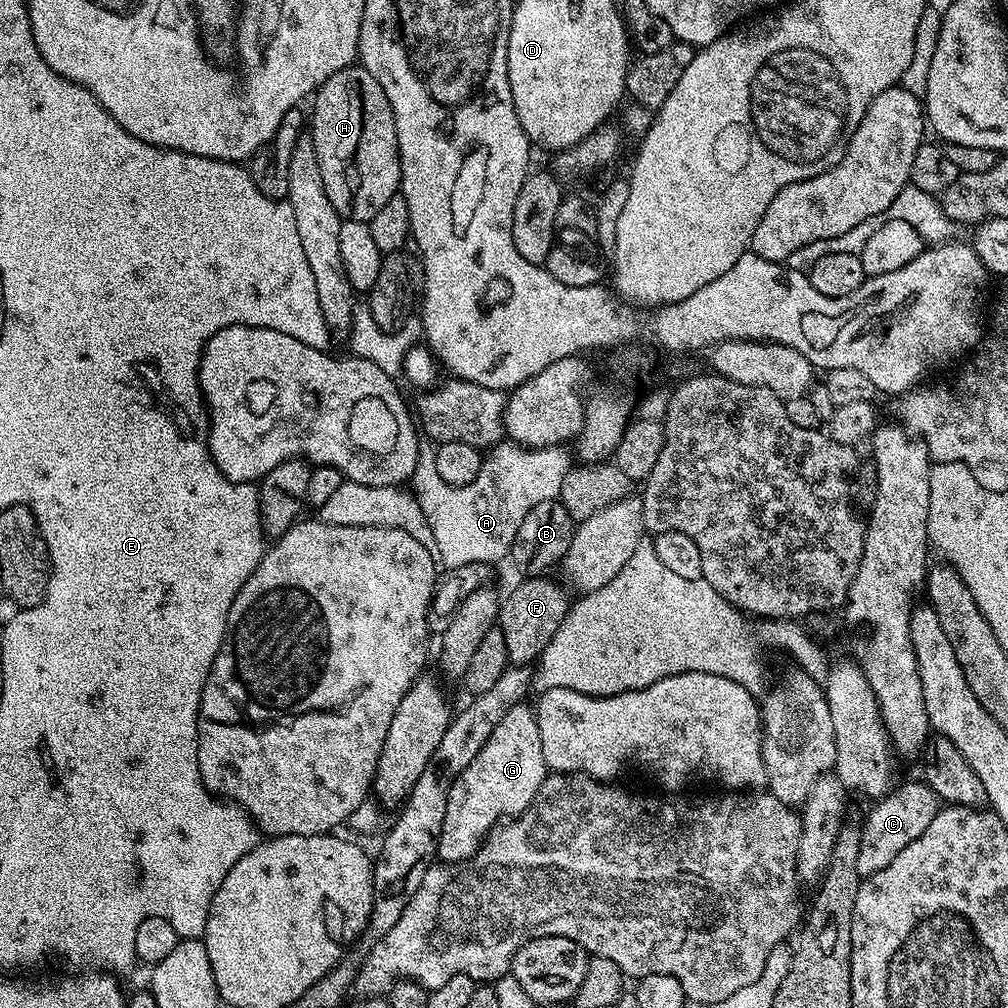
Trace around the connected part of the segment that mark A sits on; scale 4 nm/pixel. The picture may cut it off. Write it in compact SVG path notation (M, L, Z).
M427 438L421 439L410 492L415 496L416 504L422 506L424 520L430 522L431 543L439 563L449 569L470 562L492 564L496 560L503 561L514 542L514 534L518 534L518 526L522 526L522 518L526 518L538 502L559 497L562 478L570 467L564 451L560 446L523 448L521 444L500 442L484 456L484 465L478 470L474 482L452 488L442 482L438 474L434 444Z

